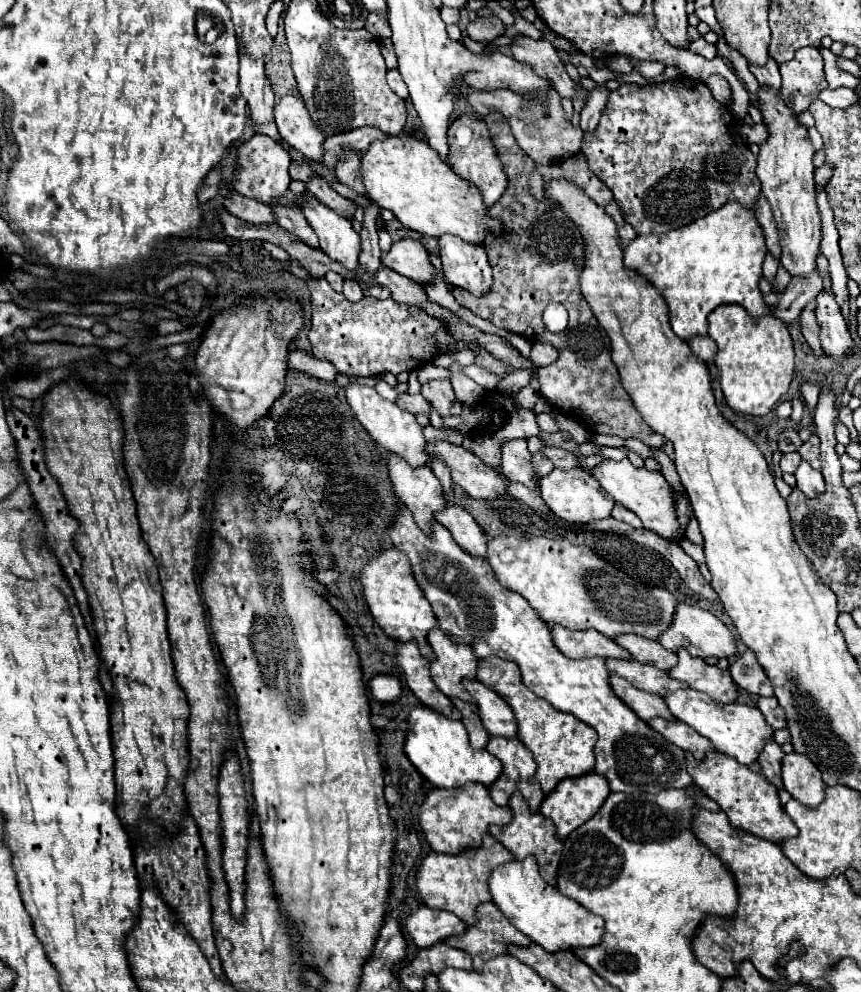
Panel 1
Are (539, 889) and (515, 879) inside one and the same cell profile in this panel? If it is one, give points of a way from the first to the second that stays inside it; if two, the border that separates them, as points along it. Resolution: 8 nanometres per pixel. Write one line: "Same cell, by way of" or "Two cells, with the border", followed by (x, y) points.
Same cell, by way of (525, 887)

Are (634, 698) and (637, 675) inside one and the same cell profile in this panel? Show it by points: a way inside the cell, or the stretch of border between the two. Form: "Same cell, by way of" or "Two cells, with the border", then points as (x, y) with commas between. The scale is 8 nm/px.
Two cells, with the border (611, 674), (623, 677), (634, 687), (642, 689), (642, 691), (663, 697)

